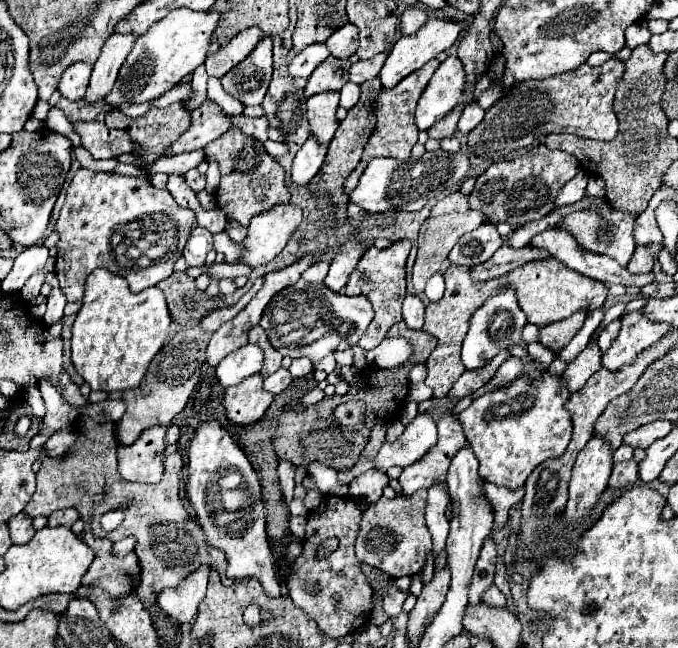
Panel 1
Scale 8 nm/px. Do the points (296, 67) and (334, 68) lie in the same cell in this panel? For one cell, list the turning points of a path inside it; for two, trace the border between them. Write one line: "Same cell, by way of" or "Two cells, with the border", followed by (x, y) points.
Two cells, with the border (307, 80), (318, 68), (318, 65), (321, 65), (321, 62), (324, 62), (331, 56)

